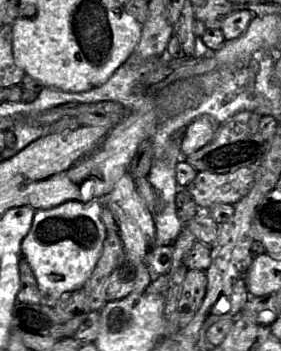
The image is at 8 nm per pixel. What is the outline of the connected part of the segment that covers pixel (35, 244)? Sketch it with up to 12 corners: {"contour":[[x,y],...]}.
{"contour":[[102,202],[37,210],[21,243],[45,300],[83,287]]}

